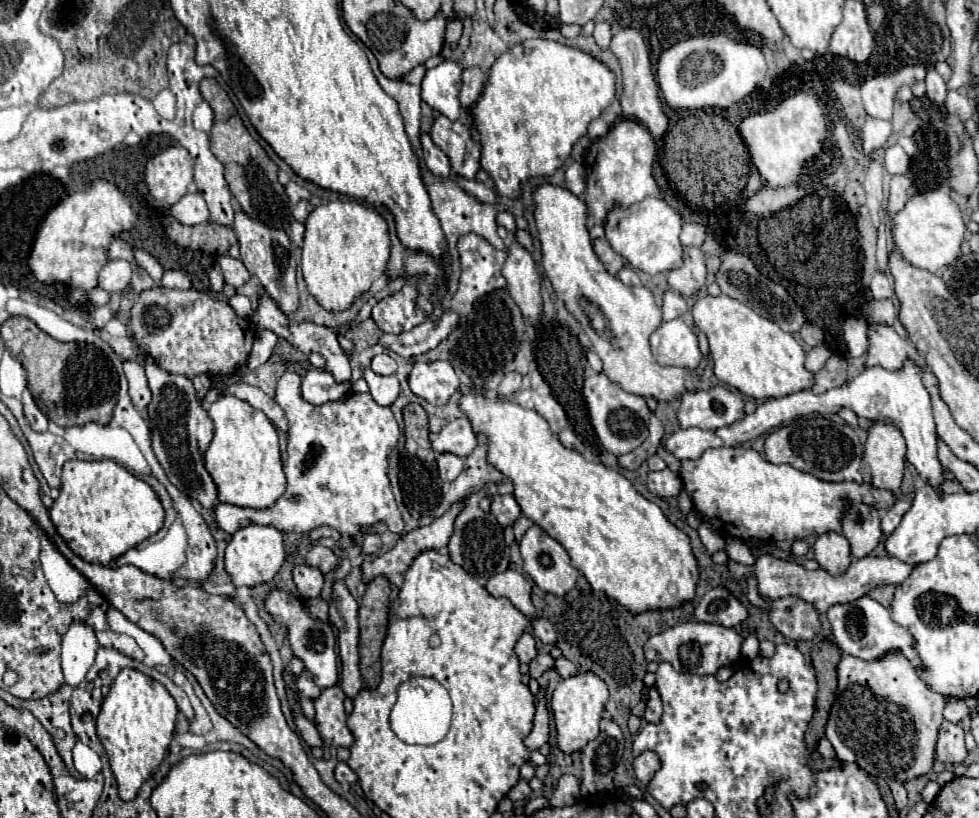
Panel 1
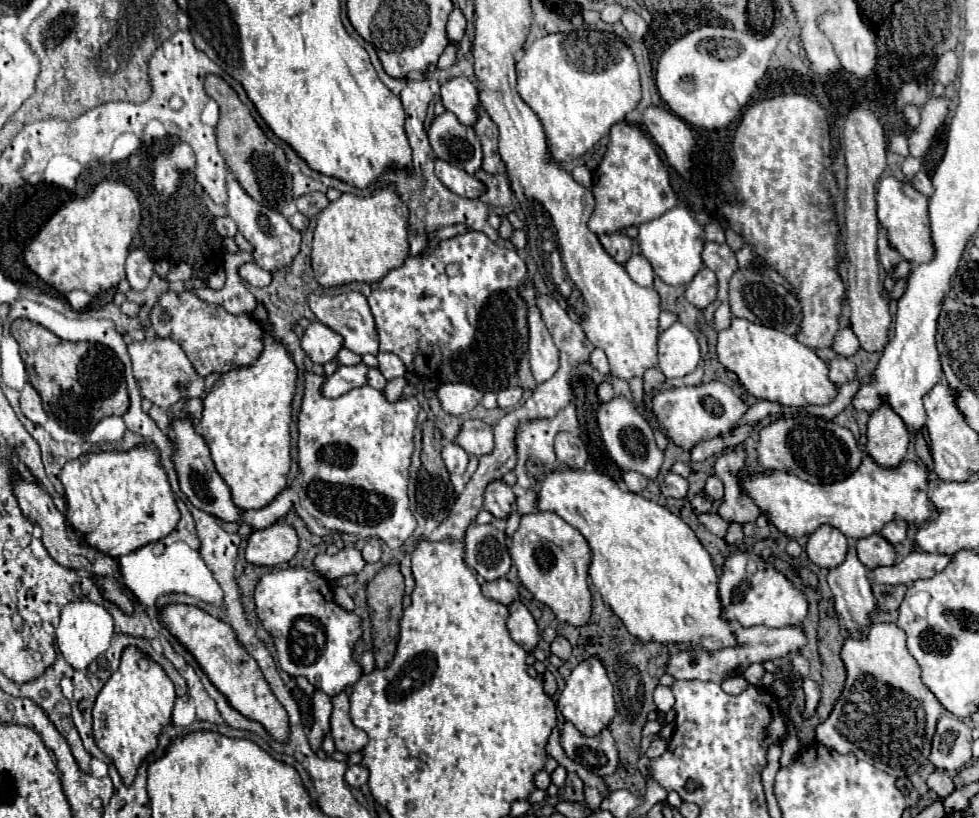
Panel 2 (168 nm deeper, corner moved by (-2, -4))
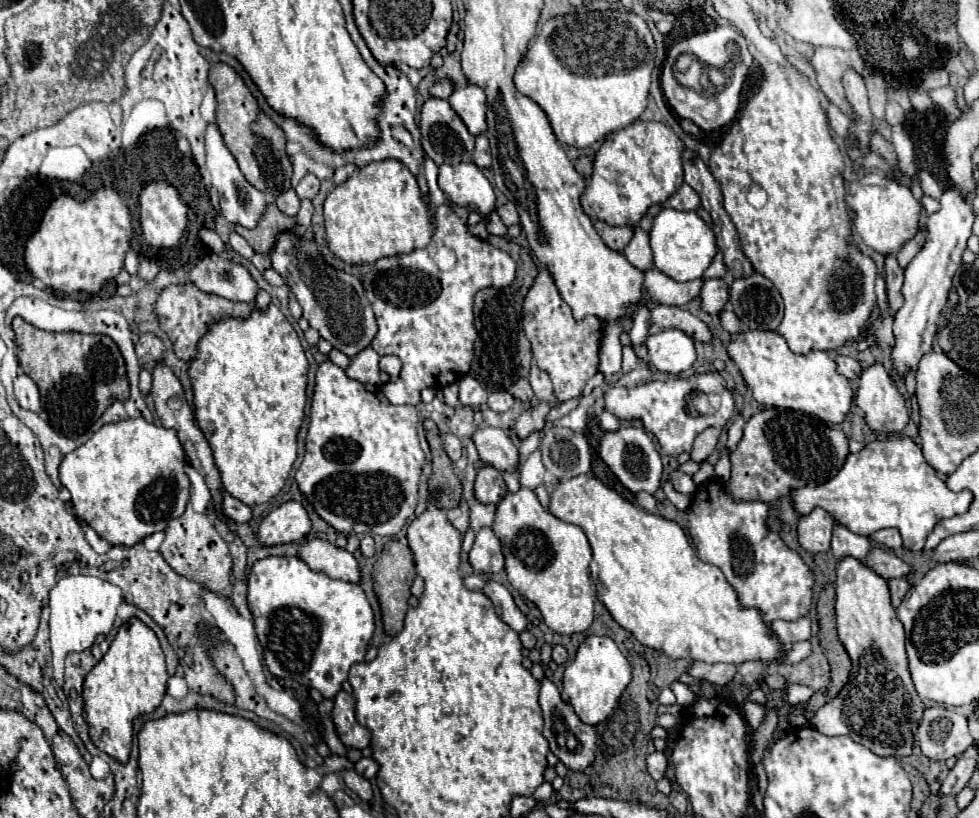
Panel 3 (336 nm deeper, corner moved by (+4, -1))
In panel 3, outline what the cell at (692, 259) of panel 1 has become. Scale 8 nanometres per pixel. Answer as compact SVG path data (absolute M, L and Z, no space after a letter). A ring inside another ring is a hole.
M708 279L704 281L700 299L702 299L702 309L710 315L720 315L724 311L724 305L728 303L728 285L724 279Z

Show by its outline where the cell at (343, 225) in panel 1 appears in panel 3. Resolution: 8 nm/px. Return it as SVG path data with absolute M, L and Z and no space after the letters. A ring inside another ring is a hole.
M398 159L374 161L364 167L358 167L356 173L350 175L344 183L336 185L336 189L324 201L324 225L326 225L330 251L340 259L344 259L346 263L360 265L396 253L410 253L412 249L428 245L434 231L434 223L432 223L434 209L428 205L426 197L428 193L420 189L416 175L412 175L410 169Z

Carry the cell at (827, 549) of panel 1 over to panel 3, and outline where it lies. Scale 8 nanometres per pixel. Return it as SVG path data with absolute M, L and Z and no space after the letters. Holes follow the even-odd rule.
M822 507L812 509L808 515L800 515L798 521L798 539L800 545L810 553L822 553L830 549L834 519Z

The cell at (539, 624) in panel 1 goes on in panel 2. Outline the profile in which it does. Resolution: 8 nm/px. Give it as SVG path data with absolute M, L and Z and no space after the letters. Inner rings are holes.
M556 636L554 642L550 644L550 650L552 650L552 654L556 654L560 660L568 660L568 656L570 656L570 642L568 642L564 636Z

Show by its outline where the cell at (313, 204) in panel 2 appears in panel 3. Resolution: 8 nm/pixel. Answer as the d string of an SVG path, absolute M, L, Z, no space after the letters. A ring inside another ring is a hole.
M310 173L310 175L304 175L304 179L298 183L296 193L300 199L314 199L318 189L320 189L320 179Z

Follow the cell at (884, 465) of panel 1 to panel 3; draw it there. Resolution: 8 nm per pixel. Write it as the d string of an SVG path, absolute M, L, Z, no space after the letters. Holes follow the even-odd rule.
M874 363L860 375L858 389L856 389L856 405L866 413L866 421L870 429L876 433L900 433L908 423L908 407L906 399L900 393L896 379L890 369L886 369L882 363Z

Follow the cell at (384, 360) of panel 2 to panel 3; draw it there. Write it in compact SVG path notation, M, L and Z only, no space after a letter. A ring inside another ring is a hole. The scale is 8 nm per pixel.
M384 355L384 357L380 359L380 369L382 369L384 373L388 373L390 377L398 377L400 367L402 367L402 363L400 363L400 359L394 357L394 355Z

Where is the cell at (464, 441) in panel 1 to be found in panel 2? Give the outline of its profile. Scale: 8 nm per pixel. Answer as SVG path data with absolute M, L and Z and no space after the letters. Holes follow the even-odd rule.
M466 420L456 436L456 444L470 456L484 456L494 448L492 428L482 420Z

